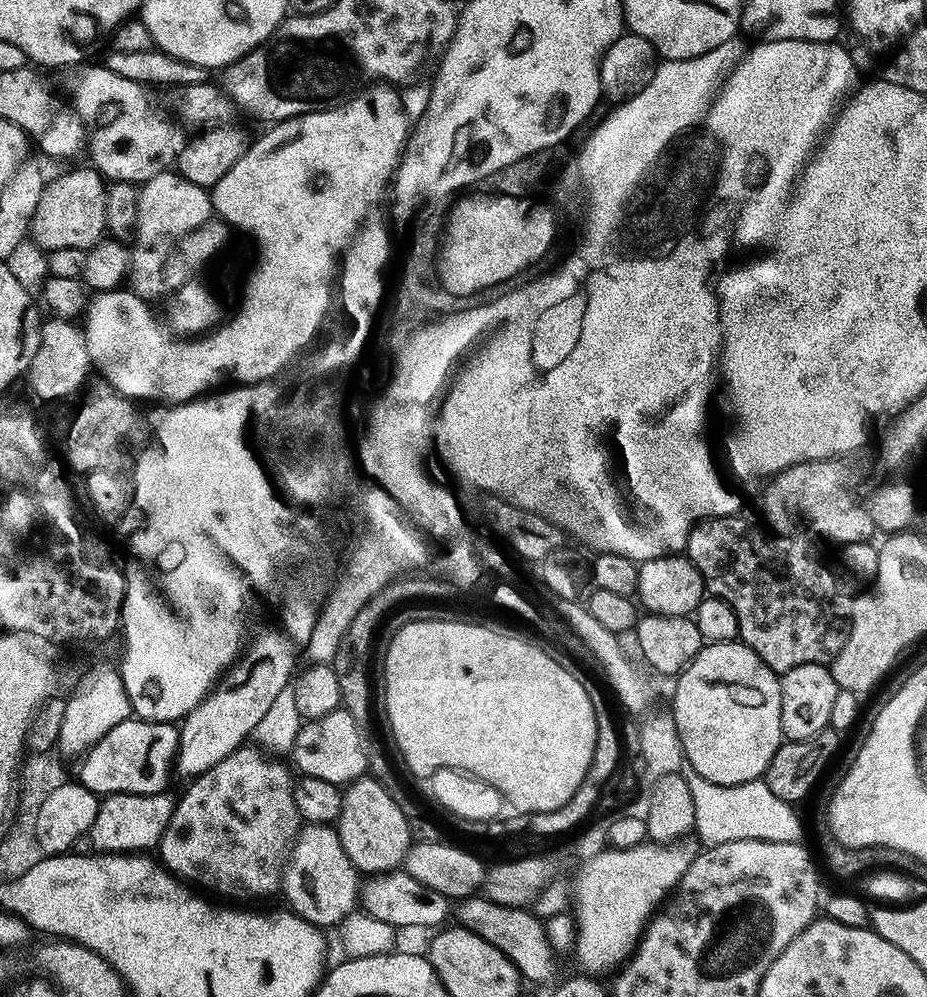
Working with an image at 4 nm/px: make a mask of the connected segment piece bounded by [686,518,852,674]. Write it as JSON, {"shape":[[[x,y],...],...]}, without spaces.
{"shape":[[[728,518],[711,521],[705,532],[697,531],[694,539],[686,549],[686,555],[702,574],[707,595],[716,596],[730,610],[734,610],[734,618],[738,622],[739,639],[770,670],[783,674],[794,670],[794,666],[807,664],[828,664],[845,644],[848,637],[848,626],[851,623],[851,597],[838,593],[836,580],[826,564],[820,558],[816,568],[804,568],[801,572],[791,572],[788,563],[795,556],[804,556],[811,550],[812,544],[803,540],[800,534],[795,536],[773,536],[767,530],[760,532],[744,532],[740,522]]]}

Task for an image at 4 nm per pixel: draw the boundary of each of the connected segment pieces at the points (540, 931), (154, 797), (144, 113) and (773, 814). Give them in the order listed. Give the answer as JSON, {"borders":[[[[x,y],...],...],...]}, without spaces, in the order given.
{"borders":[[[[483,895],[466,896],[455,905],[454,916],[457,916],[459,927],[469,928],[474,934],[486,938],[514,966],[519,970],[521,977],[528,980],[548,980],[552,976],[552,944],[548,941],[548,932],[544,929],[545,921],[535,915],[528,908],[511,908],[498,906]]],[[[167,791],[155,792],[147,796],[146,794],[114,794],[103,797],[95,814],[94,823],[85,836],[85,843],[93,853],[102,852],[123,852],[125,854],[144,854],[155,849],[159,845],[160,838],[172,817],[172,811],[176,808],[176,800],[168,797]]],[[[85,62],[73,67],[64,80],[63,95],[77,118],[84,123],[86,152],[87,155],[92,155],[91,167],[105,181],[142,186],[150,178],[169,171],[175,165],[186,143],[185,129],[156,105],[155,98],[148,93],[151,91],[145,85],[130,82],[130,78],[122,78],[122,74],[114,74],[114,70],[110,70],[107,63],[96,63]]],[[[683,755],[676,775],[683,778],[690,790],[690,798],[694,798],[694,836],[701,845],[711,846],[739,840],[794,844],[801,839],[797,809],[778,798],[778,794],[774,794],[774,790],[766,786],[763,778],[734,786],[715,784],[699,776]]]]}

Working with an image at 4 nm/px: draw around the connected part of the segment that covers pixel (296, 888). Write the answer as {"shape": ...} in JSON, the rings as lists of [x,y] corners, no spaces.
{"shape":[[[308,824],[296,833],[286,857],[282,873],[282,893],[289,900],[291,911],[297,912],[321,930],[339,925],[354,912],[362,883],[356,868],[350,862],[335,827],[327,824]]]}

